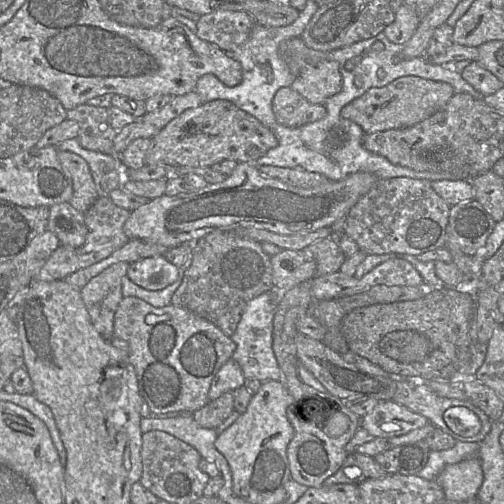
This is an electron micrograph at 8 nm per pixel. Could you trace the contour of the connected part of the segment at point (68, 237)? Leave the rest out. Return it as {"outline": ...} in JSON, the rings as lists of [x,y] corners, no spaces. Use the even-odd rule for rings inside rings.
{"outline":[[[70,202],[55,204],[49,209],[47,229],[57,236],[60,245],[74,248],[82,246],[88,234],[85,214],[76,210]]]}

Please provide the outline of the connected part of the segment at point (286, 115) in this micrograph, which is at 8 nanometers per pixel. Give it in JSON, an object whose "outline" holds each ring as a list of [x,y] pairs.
{"outline":[[[281,87],[272,100],[277,122],[286,127],[299,127],[326,116],[323,104],[312,104],[291,87]]]}

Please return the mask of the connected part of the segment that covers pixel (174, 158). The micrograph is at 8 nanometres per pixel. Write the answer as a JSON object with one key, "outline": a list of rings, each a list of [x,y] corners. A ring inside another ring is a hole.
{"outline":[[[216,99],[186,109],[161,128],[152,138],[145,164],[176,169],[181,166],[211,167],[225,159],[256,163],[277,145],[275,134],[257,118],[228,100]]]}

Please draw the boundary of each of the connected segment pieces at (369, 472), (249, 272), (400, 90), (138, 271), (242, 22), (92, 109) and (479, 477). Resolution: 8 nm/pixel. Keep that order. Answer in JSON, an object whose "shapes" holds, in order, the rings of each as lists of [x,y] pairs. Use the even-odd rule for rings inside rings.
{"shapes":[[[[359,452],[348,453],[341,467],[322,486],[334,484],[359,485],[365,480],[378,479],[387,475],[386,471],[378,464],[374,457]]],[[[211,232],[192,246],[192,262],[184,271],[171,303],[208,320],[231,337],[247,303],[262,293],[274,291],[271,257],[263,251],[261,243],[231,232]]],[[[417,76],[401,77],[384,87],[370,88],[362,96],[345,105],[341,117],[361,126],[365,134],[411,127],[443,108],[454,96],[453,86]]],[[[159,255],[130,264],[127,276],[143,289],[159,291],[174,283],[180,273],[181,271],[164,255]]],[[[214,9],[200,16],[195,34],[224,51],[233,51],[249,38],[255,24],[253,18],[244,11]]],[[[85,103],[67,110],[67,118],[78,122],[76,138],[83,148],[118,158],[114,149],[118,131],[111,125],[108,108]]],[[[478,457],[446,465],[436,478],[445,498],[462,502],[475,498],[483,483],[483,471]]]]}

